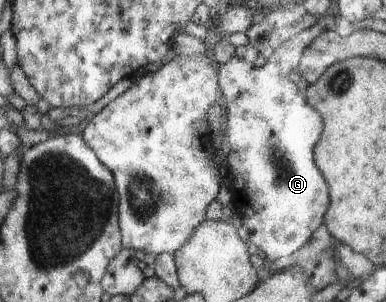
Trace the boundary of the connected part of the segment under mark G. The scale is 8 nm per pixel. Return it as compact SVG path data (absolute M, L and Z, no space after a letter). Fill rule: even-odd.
M299 34L293 40L282 42L267 59L263 67L253 66L250 58L231 57L220 65L219 84L223 100L224 148L231 168L229 188L234 210L241 214L248 238L267 256L267 260L291 257L303 248L308 238L324 224L325 212L329 208L327 182L313 162L313 146L321 136L321 116L307 104L304 92L297 91L293 83L293 72L307 44L309 34ZM295 38L301 42L295 44Z

